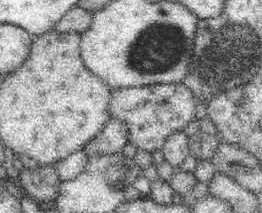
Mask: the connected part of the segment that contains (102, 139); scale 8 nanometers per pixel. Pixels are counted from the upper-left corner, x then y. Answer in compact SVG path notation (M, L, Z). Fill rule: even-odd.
M112 116L104 130L100 131L90 143L85 145L84 151L87 154L96 151L110 154L123 151L129 143L130 124L117 116Z

